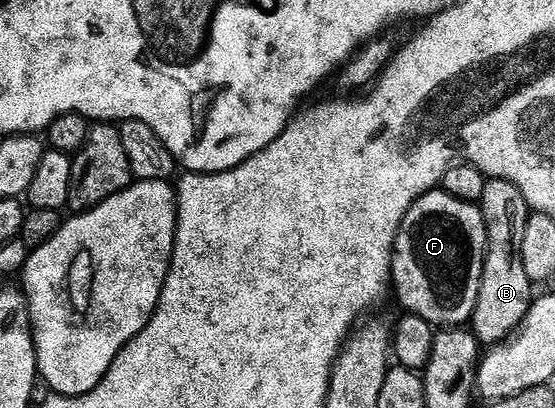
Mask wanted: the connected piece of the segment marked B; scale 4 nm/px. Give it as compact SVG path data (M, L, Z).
M493 178L486 180L481 206L487 223L487 258L470 326L482 344L494 345L519 327L533 302L533 282L525 273L520 247L529 208L517 185L511 184L508 179Z

